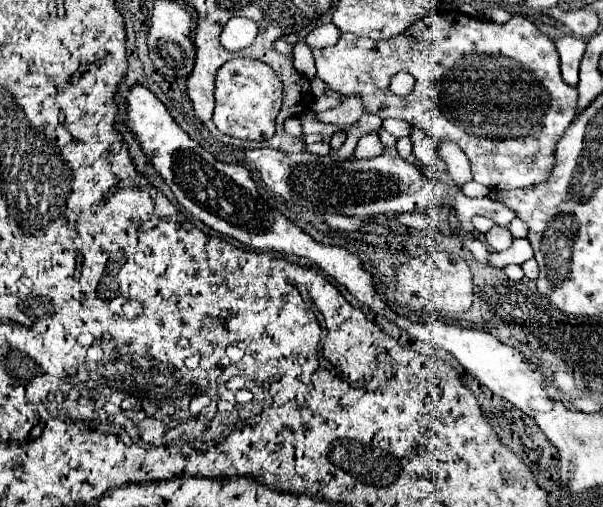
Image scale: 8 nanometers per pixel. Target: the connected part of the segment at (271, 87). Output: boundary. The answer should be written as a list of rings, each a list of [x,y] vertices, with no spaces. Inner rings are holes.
[[[236,58],[226,62],[216,74],[216,108],[214,108],[214,124],[222,134],[244,138],[244,140],[270,140],[274,136],[274,120],[280,112],[282,104],[282,82],[268,64],[252,58]],[[230,106],[234,116],[240,122],[226,122],[226,108]]]

